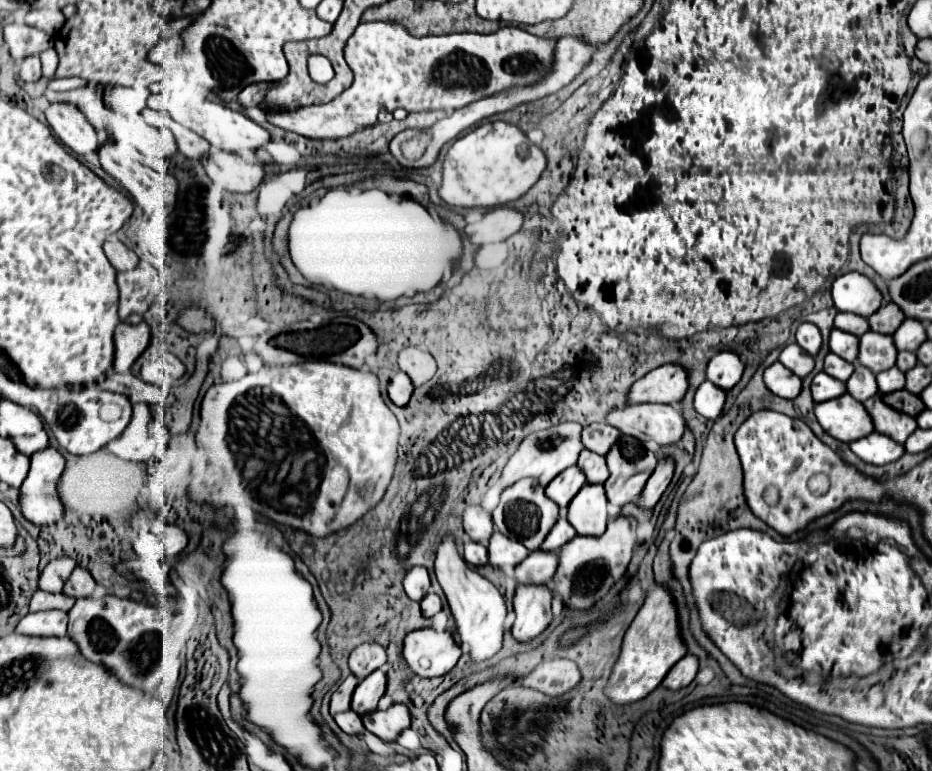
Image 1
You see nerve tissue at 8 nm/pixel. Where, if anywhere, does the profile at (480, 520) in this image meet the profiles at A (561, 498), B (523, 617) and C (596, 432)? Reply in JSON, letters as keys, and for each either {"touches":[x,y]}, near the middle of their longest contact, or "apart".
{"A":"apart","B":"apart","C":"apart"}

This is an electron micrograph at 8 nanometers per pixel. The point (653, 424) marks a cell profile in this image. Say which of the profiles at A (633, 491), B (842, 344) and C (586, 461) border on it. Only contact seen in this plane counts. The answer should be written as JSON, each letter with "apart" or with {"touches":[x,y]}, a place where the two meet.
{"A":{"touches":[633,437]},"B":"apart","C":"apart"}

